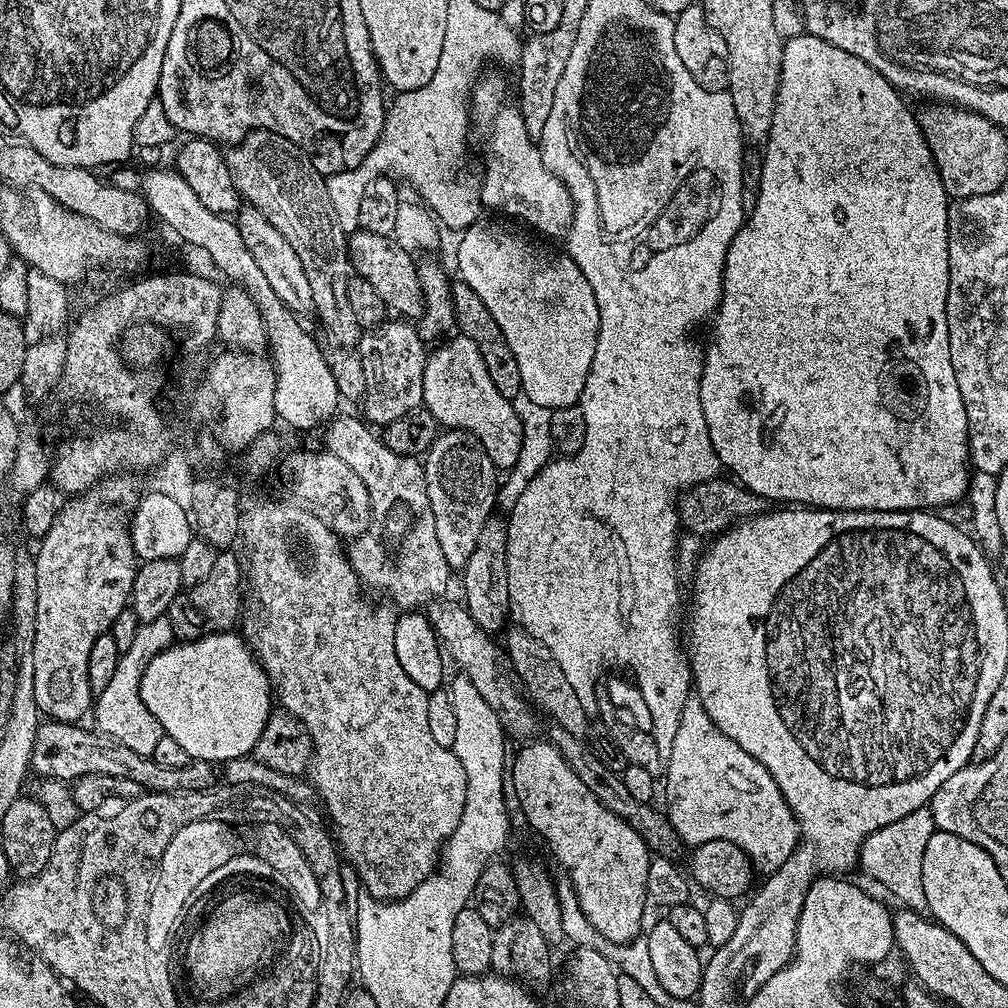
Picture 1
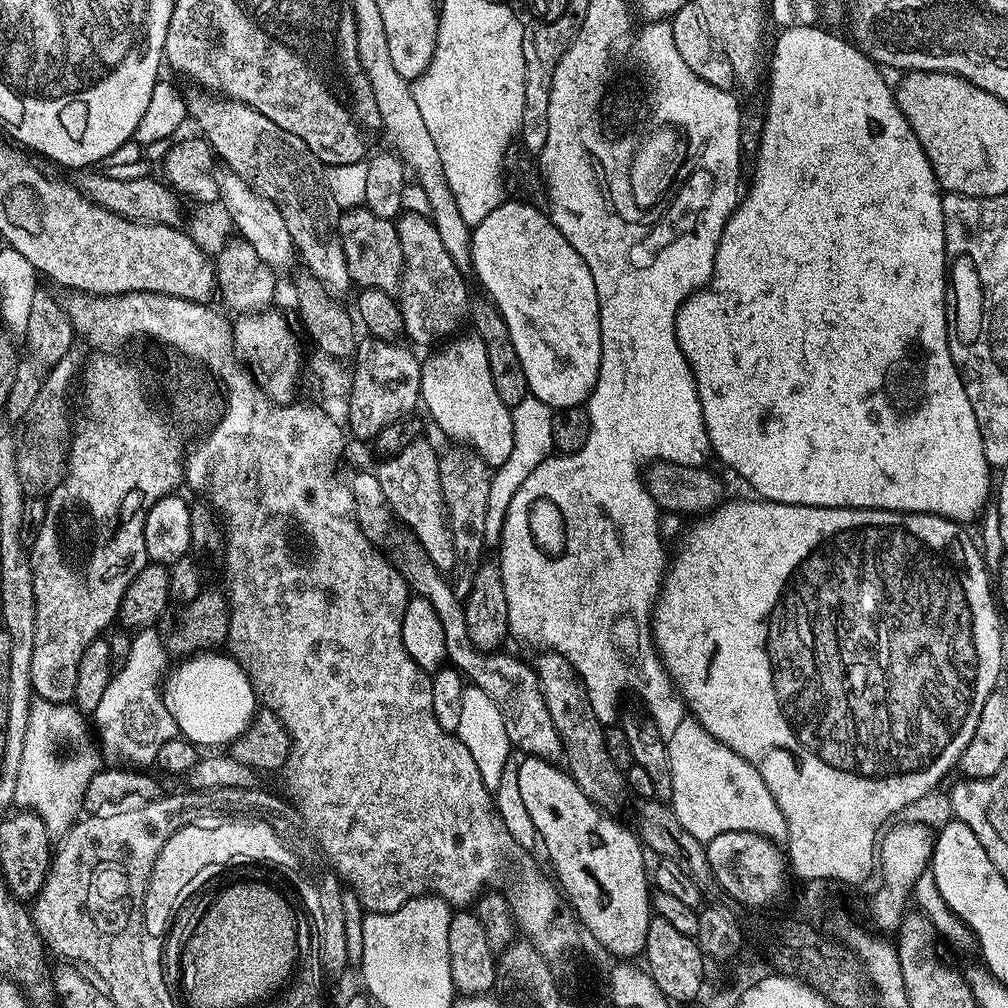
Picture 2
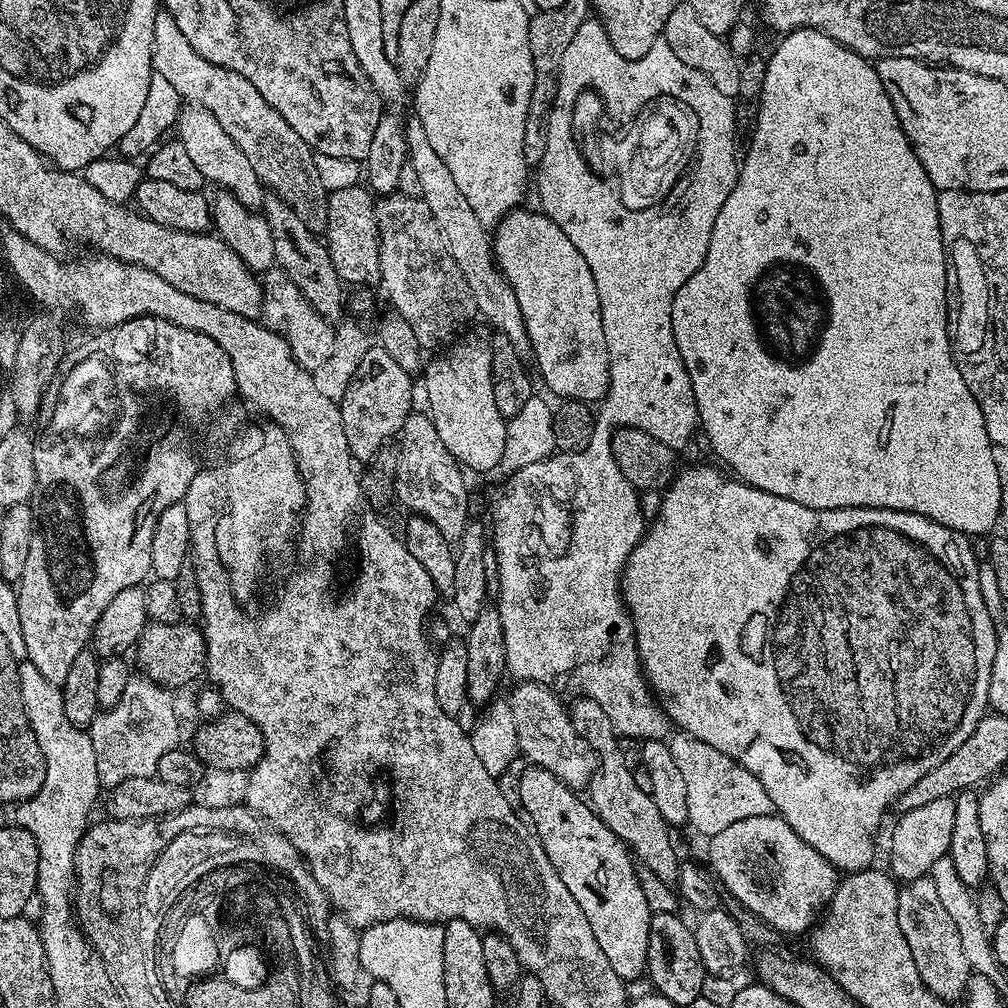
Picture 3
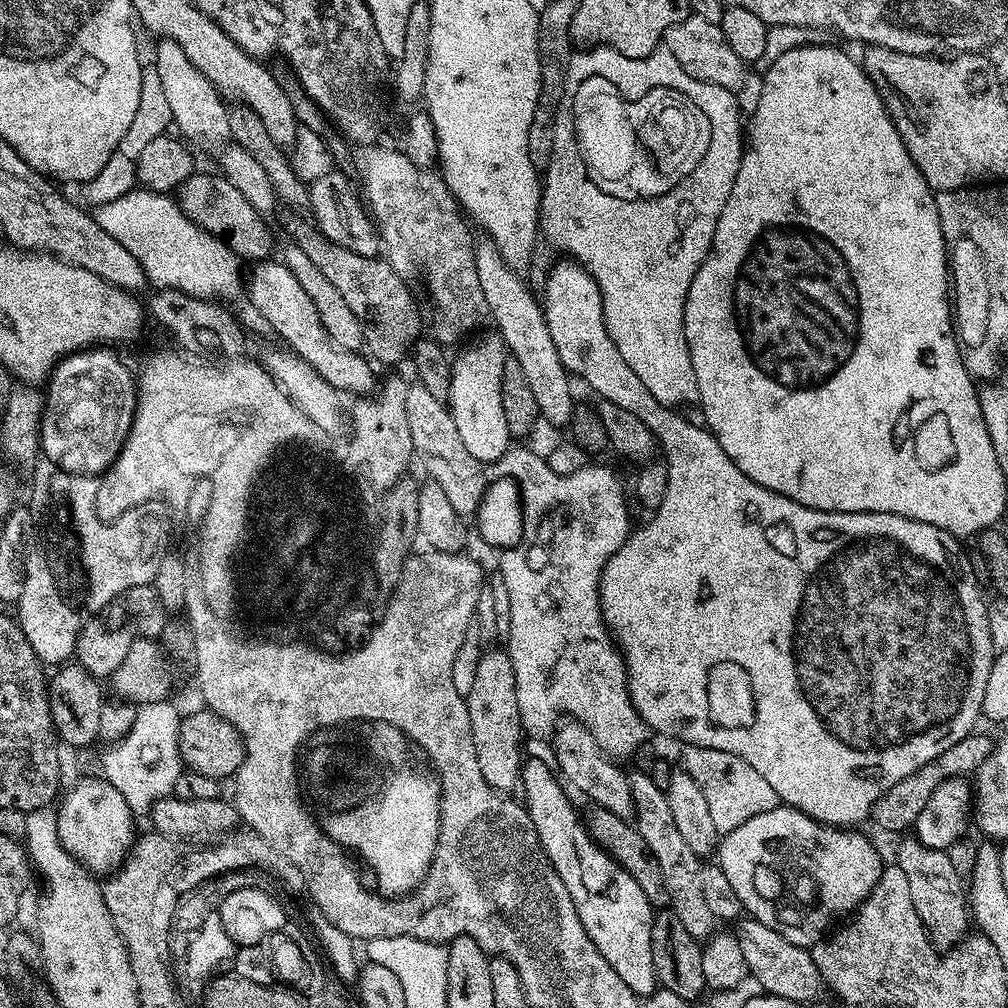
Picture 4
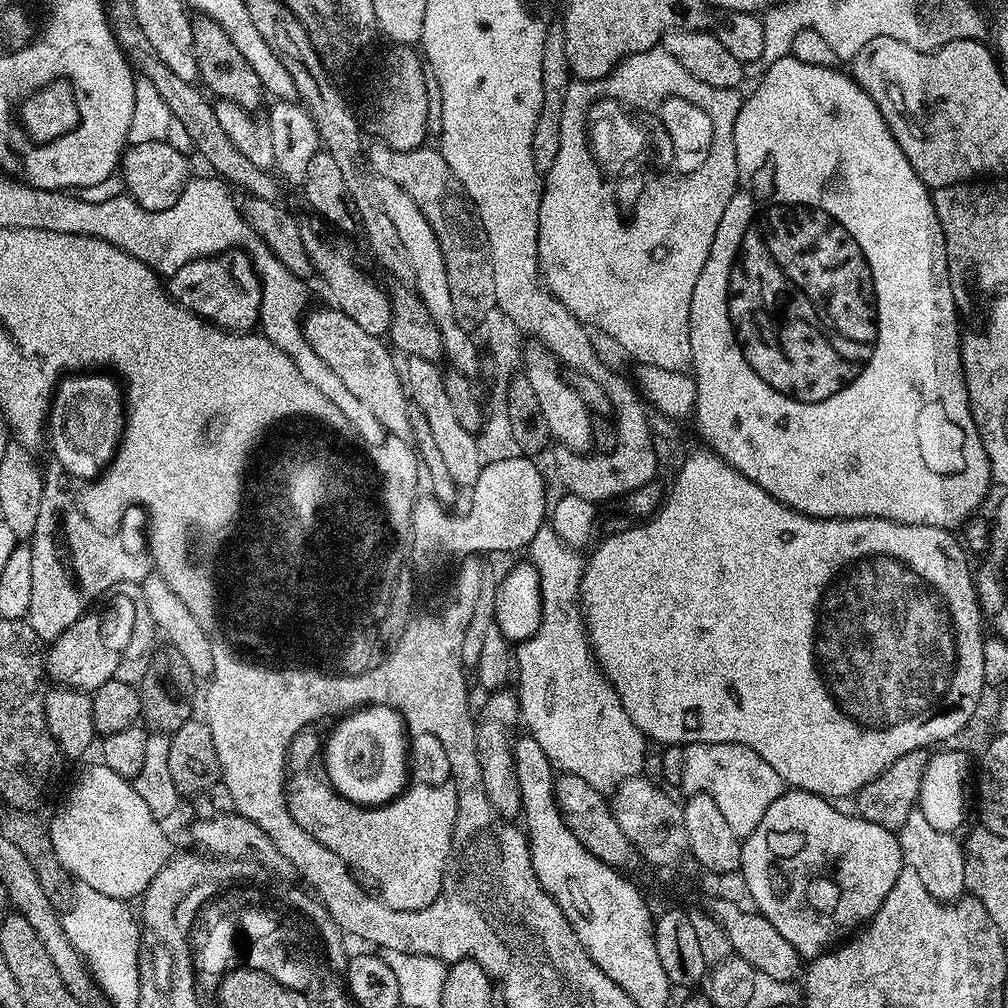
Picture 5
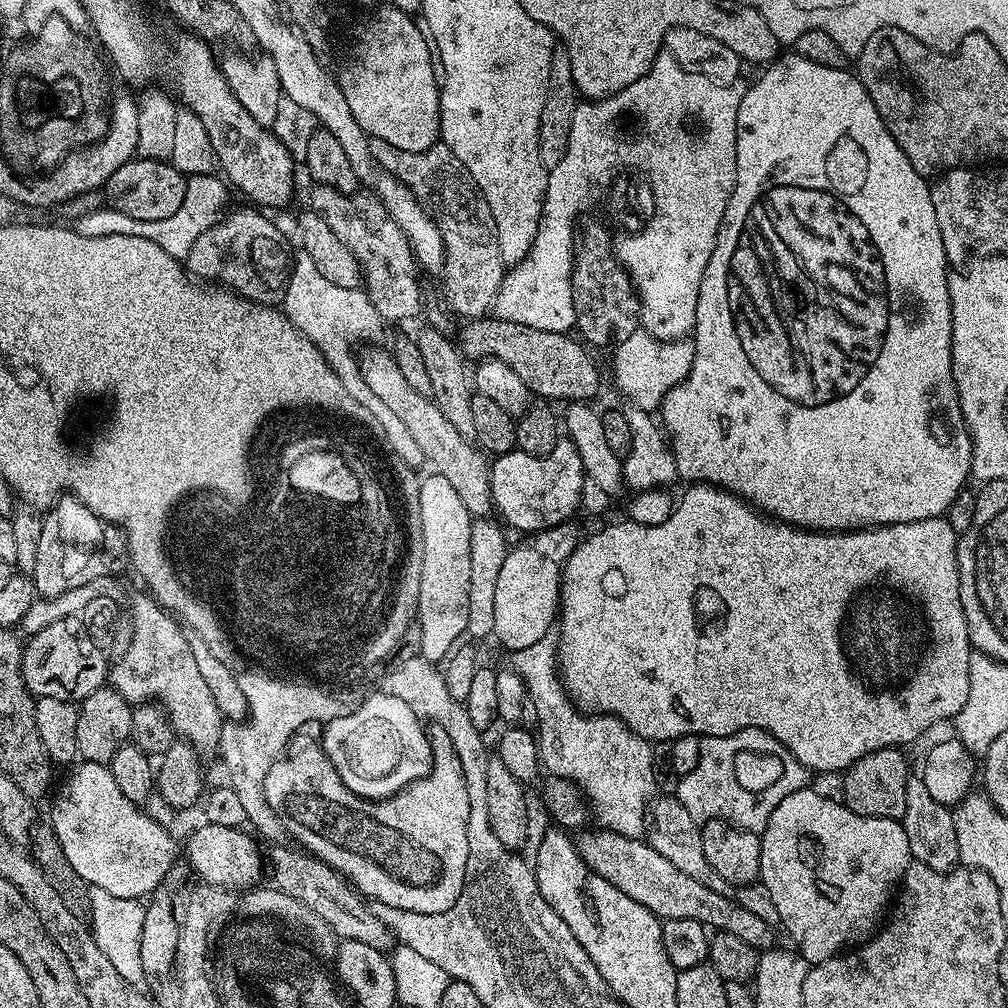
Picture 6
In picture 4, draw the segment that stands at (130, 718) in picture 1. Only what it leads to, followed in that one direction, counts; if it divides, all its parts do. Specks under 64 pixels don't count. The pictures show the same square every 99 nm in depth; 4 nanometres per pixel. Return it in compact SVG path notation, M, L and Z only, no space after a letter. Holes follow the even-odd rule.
M161 702L159 704L146 704L137 711L134 718L134 726L130 726L128 733L122 739L109 743L108 748L104 752L104 772L102 772L103 779L110 782L110 786L114 786L114 790L118 790L118 794L122 794L122 798L128 803L128 809L134 814L151 813L152 808L156 803L165 798L171 797L177 791L180 777L182 775L182 765L180 763L180 751L178 750L178 734L180 733L180 721L182 719L181 713L176 713L176 708L172 702Z

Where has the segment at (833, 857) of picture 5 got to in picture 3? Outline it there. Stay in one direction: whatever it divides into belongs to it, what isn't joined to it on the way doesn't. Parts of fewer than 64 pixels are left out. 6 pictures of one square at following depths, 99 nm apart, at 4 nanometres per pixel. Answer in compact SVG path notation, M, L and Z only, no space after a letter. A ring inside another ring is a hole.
M779 814L742 818L742 822L726 826L726 830L718 830L707 844L707 863L723 891L758 914L777 933L807 933L836 892L838 869L804 842Z

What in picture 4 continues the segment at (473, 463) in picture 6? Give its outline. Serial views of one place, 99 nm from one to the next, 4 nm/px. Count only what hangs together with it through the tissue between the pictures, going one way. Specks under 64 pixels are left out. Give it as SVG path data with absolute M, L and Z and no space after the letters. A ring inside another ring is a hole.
M276 258L261 260L253 263L251 267L252 277L249 280L247 277L246 280L247 299L262 312L269 322L271 331L275 334L277 332L285 340L283 343L287 351L305 360L326 383L341 393L371 393L374 388L373 365L359 351L348 351L333 343L330 334L323 328L314 302L302 288L301 277L292 272L287 263L279 264Z

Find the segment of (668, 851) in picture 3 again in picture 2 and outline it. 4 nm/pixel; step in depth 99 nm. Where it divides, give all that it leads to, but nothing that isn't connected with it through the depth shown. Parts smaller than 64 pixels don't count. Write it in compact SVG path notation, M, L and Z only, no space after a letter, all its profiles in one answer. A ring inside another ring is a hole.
M545 651L540 654L534 661L534 669L546 708L564 746L566 768L572 780L601 809L612 810L608 808L618 807L624 800L624 776L616 769L616 764L608 753L608 744L604 741L606 728L594 714L584 681L576 675L568 661L556 652Z

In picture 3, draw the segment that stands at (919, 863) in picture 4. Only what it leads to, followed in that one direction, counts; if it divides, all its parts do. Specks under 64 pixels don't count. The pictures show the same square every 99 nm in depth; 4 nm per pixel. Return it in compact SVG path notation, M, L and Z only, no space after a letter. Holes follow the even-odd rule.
M919 876L901 887L898 924L906 938L906 946L910 946L910 954L914 954L914 966L918 966L922 982L940 1000L959 1001L967 989L973 971L962 951L962 938L958 938L958 930L950 914L946 914L946 906L942 906L938 898L935 880L928 876Z

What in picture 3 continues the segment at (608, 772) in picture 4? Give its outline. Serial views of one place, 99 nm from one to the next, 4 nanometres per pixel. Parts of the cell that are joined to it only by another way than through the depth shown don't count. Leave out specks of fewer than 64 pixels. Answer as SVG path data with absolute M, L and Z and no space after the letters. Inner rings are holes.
M521 681L515 686L511 696L508 696L508 703L514 714L520 752L529 758L531 765L550 771L573 791L587 789L599 767L599 757L574 730L567 705L564 706L547 685L537 684L536 681Z

